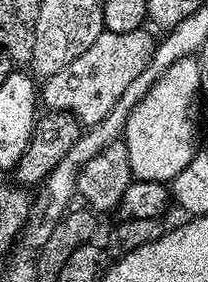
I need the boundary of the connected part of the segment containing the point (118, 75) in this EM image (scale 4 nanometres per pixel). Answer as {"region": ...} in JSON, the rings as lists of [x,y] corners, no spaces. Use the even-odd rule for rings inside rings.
{"region":[[[141,28],[128,33],[105,31],[100,34],[91,48],[42,84],[42,104],[46,104],[48,110],[72,113],[82,126],[97,124],[114,108],[127,87],[142,75],[143,69],[147,69],[147,65],[153,60],[155,39],[147,32],[148,30]]]}

